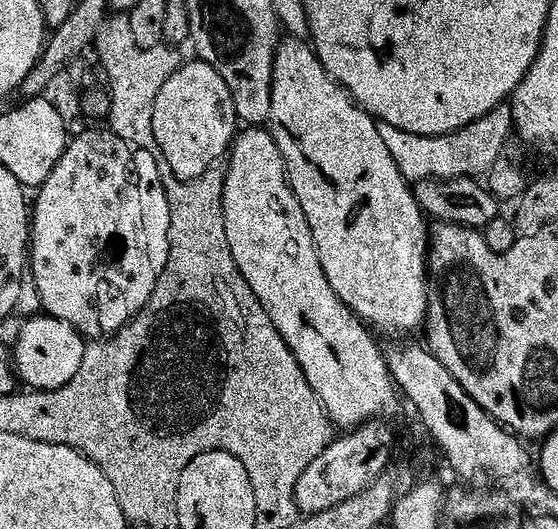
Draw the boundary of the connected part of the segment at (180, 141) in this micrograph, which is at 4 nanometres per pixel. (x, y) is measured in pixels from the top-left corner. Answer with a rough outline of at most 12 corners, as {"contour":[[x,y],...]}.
{"contour":[[208,62],[180,66],[153,108],[158,153],[188,184],[237,137]]}

